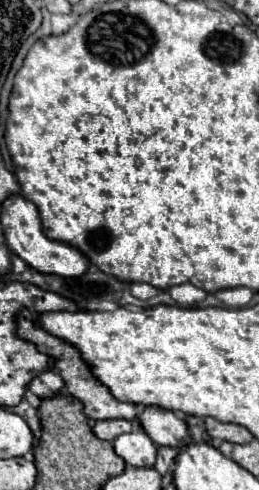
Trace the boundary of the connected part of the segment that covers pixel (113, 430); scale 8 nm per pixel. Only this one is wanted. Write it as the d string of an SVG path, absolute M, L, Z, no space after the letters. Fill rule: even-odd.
M112 418L112 420L96 420L92 424L92 432L100 438L100 440L108 440L112 442L116 436L124 434L124 432L132 432L134 426L130 420L124 418Z

